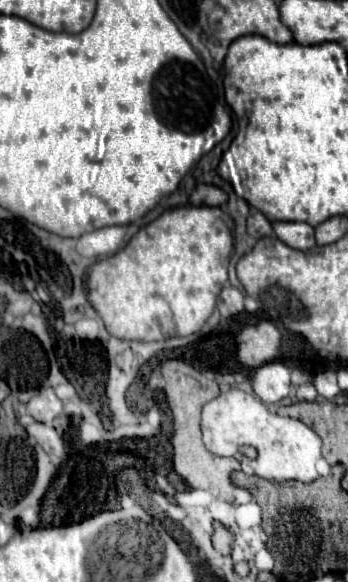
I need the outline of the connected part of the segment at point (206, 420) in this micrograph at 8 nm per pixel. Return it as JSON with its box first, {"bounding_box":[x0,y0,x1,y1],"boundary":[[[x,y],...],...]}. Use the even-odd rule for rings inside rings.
{"bounding_box":[202,388,322,482],"boundary":[[[232,388],[204,406],[202,438],[204,438],[204,446],[216,456],[234,456],[232,452],[238,452],[240,446],[254,446],[258,450],[254,474],[264,480],[312,482],[318,478],[316,462],[322,456],[320,436],[300,420],[270,412],[268,406],[262,404],[262,400],[258,400],[248,392],[242,392],[240,388]]]}

